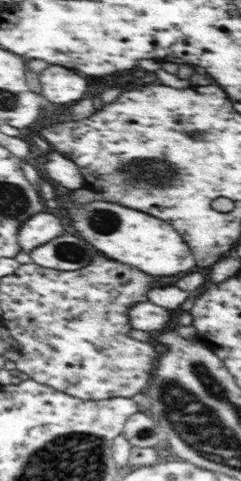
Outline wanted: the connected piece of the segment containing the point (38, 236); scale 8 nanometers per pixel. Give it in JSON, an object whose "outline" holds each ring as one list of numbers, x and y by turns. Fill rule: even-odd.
{"outline":[[38,212,29,217,18,230,18,243,29,253,35,247,48,243,51,239,66,233,60,218,48,212]]}

